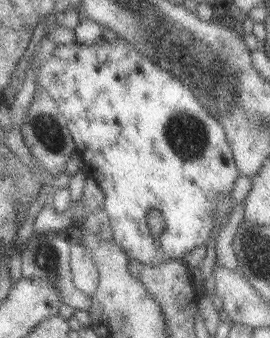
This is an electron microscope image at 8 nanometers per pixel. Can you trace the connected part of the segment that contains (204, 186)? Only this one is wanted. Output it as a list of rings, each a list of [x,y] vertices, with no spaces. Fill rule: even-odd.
[[[107,35],[100,42],[91,44],[73,43],[68,45],[55,45],[36,67],[32,68],[32,79],[34,88],[42,88],[42,91],[53,101],[59,114],[64,117],[71,137],[74,150],[81,157],[87,177],[94,180],[99,190],[104,194],[102,211],[108,218],[108,223],[112,232],[112,242],[114,242],[126,254],[130,260],[135,260],[139,264],[158,264],[170,258],[181,259],[186,252],[191,252],[193,248],[205,244],[205,240],[210,237],[212,226],[214,226],[214,210],[216,210],[216,198],[218,194],[228,194],[234,187],[234,182],[238,177],[234,160],[228,142],[225,140],[222,126],[201,106],[199,97],[187,85],[176,79],[169,71],[159,68],[153,61],[145,58],[134,49],[132,44]],[[150,210],[156,210],[162,218],[162,231],[154,238],[146,223],[146,216]]]

